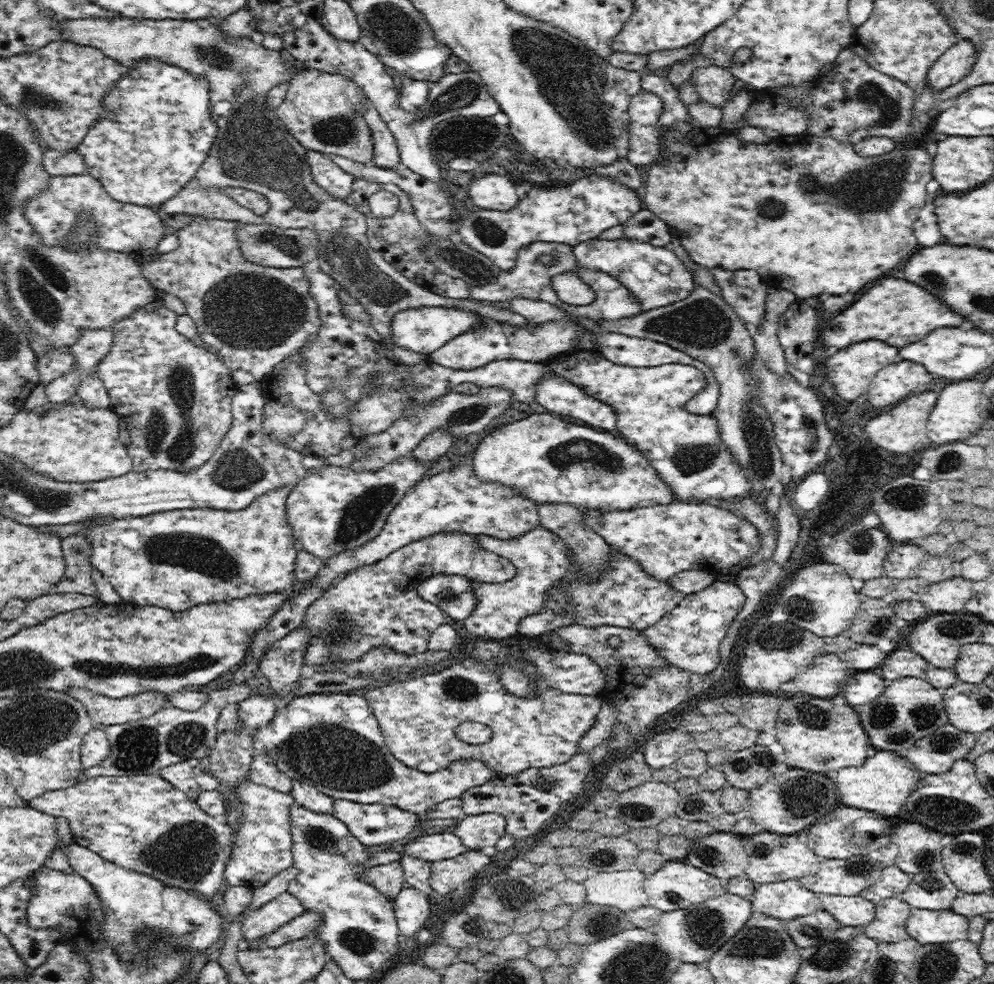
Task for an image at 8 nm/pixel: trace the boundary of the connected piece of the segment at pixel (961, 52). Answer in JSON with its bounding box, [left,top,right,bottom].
[925,38,977,91]

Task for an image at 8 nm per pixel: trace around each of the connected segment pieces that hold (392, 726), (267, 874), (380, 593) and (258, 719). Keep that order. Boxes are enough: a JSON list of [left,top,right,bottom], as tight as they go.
[[362,657,603,776],[225,778,295,890],[301,533,516,671],[237,694,279,731]]

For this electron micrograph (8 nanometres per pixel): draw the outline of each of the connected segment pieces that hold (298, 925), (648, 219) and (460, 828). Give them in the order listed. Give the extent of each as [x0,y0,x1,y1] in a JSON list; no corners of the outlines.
[[261,911,322,948],[622,208,671,246],[453,812,506,850]]

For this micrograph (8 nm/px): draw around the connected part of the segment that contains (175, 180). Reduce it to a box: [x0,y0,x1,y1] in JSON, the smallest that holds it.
[77,58,218,207]

